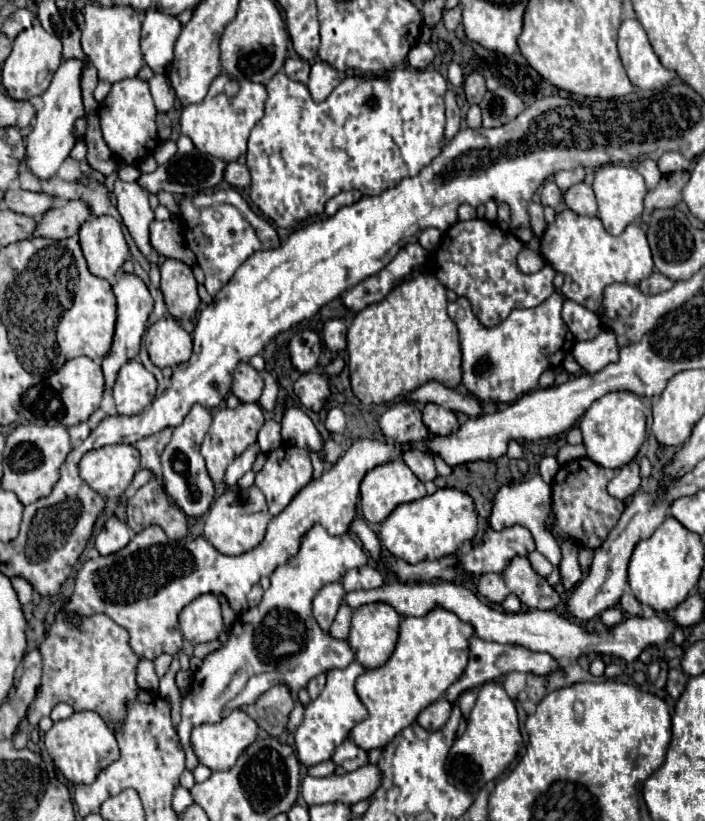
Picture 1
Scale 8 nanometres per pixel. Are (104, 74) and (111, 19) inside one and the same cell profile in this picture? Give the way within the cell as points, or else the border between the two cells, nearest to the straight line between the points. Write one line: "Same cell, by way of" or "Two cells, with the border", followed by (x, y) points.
Same cell, by way of (103, 54)

